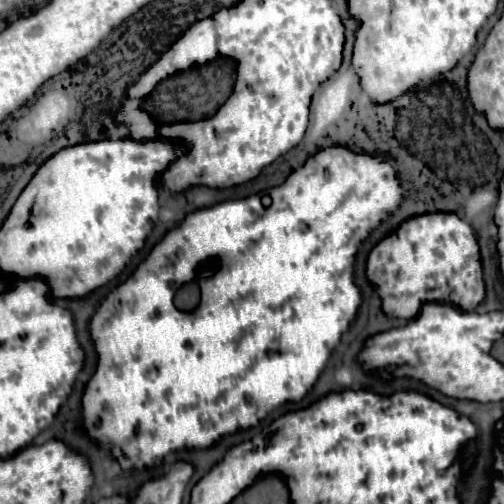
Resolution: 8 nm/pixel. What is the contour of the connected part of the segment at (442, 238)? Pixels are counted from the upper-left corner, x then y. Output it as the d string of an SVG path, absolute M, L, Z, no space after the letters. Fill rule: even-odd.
M422 214L404 222L370 252L366 276L382 298L384 314L394 318L412 320L426 302L448 302L462 310L476 310L486 296L476 234L456 214Z

